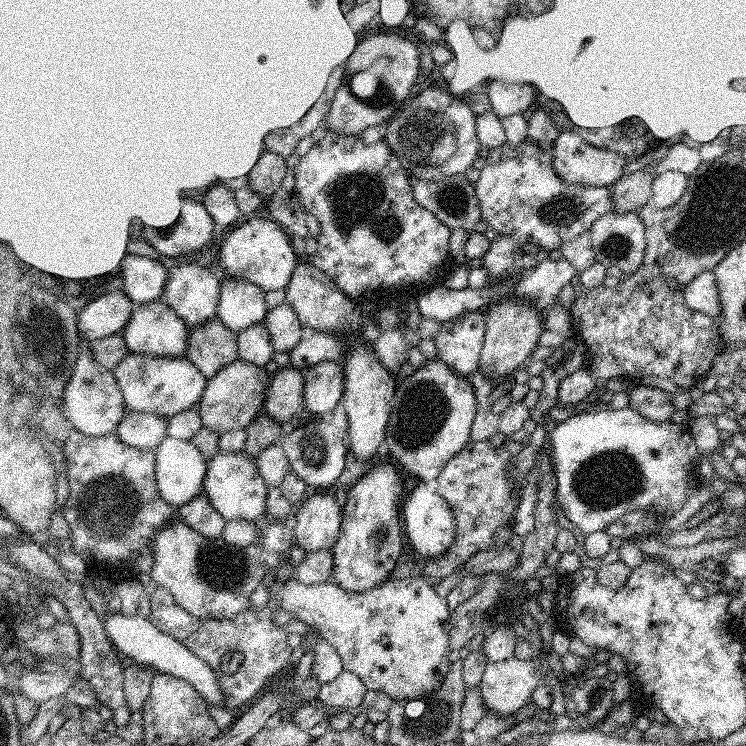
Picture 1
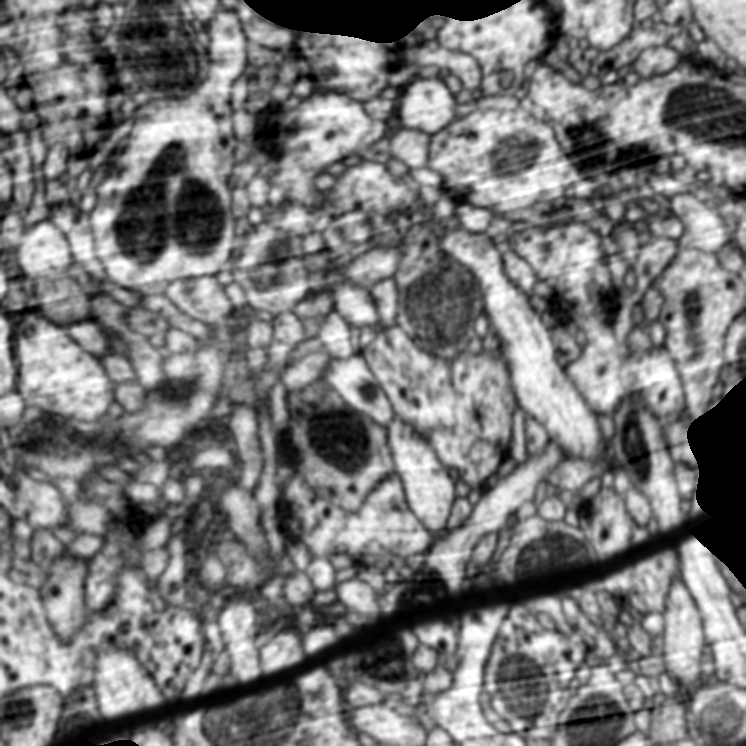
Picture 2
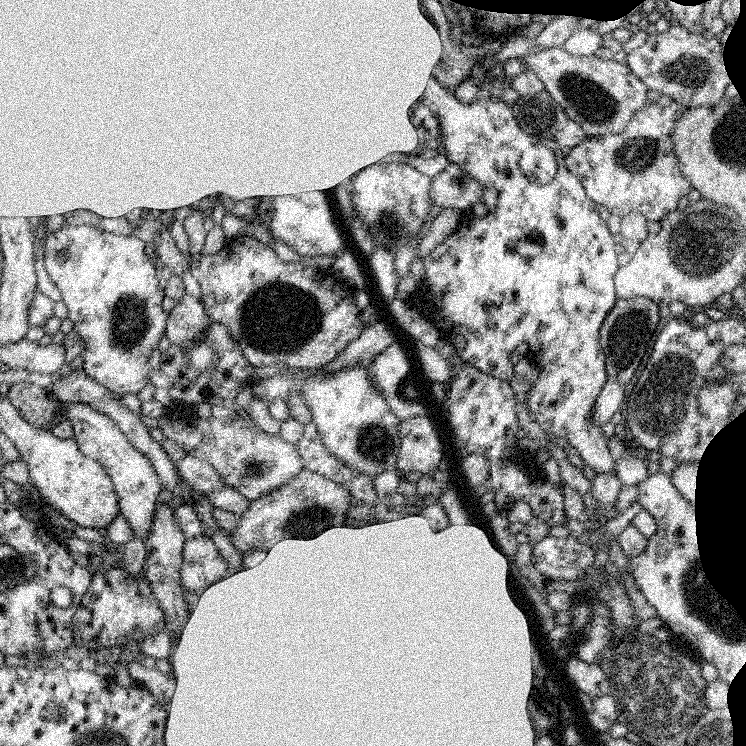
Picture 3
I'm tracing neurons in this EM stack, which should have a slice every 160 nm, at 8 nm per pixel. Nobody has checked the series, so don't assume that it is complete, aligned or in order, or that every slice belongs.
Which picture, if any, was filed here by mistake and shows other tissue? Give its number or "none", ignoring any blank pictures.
1

